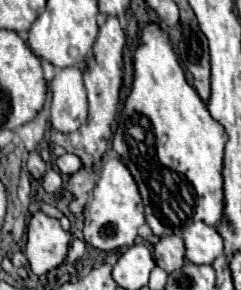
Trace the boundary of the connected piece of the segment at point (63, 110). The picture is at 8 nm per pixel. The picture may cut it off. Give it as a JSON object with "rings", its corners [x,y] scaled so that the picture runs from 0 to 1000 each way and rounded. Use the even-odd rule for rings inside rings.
{"rings":[[[311,228],[237,241],[220,283],[212,428],[245,455],[311,455],[361,414],[361,324],[344,297],[344,248]]]}

